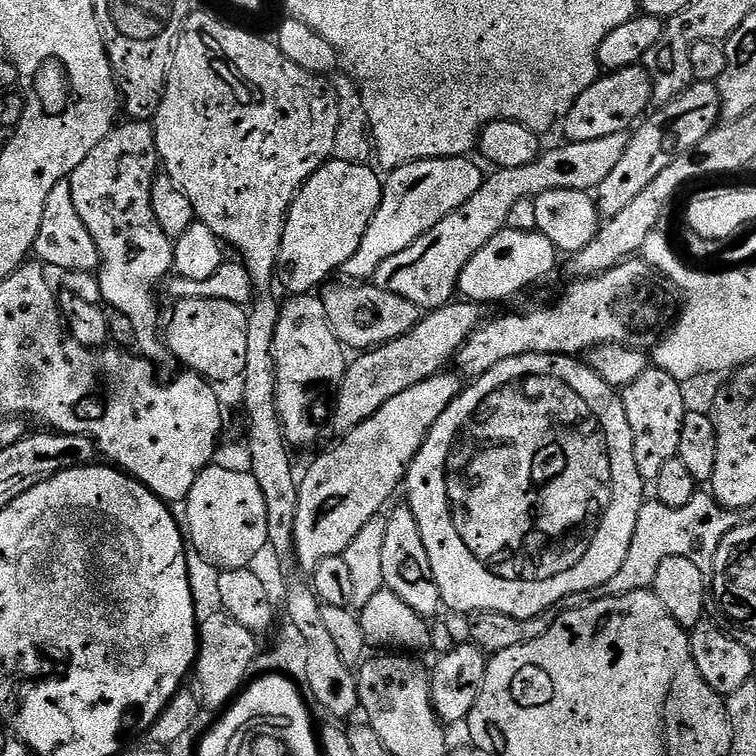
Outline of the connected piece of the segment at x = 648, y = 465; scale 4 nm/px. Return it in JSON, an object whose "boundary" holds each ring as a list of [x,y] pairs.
{"boundary":[[[649,366],[634,382],[623,389],[626,418],[634,430],[634,458],[638,458],[638,471],[646,482],[658,478],[665,462],[677,459],[678,438],[682,438],[682,422],[686,405],[681,381],[676,380],[666,370]]]}

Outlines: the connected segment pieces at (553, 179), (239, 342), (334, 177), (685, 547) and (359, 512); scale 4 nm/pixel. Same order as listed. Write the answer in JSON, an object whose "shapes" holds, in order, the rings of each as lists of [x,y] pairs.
{"shapes":[[[[619,132],[609,134],[607,138],[594,138],[594,142],[564,142],[561,148],[541,151],[540,156],[530,162],[530,166],[495,169],[485,179],[478,194],[470,198],[470,202],[446,214],[438,226],[406,246],[402,254],[386,258],[386,262],[382,262],[376,271],[376,287],[390,294],[398,294],[398,298],[406,298],[406,302],[414,302],[414,306],[421,310],[435,310],[453,303],[466,262],[470,262],[470,258],[474,258],[474,254],[478,254],[478,250],[482,250],[482,246],[486,246],[494,234],[506,227],[510,210],[517,202],[559,188],[591,193],[602,182],[602,178],[606,178],[610,170],[618,166],[622,154],[626,154],[629,139],[628,132]]],[[[184,298],[179,301],[180,304],[172,312],[172,317],[168,320],[168,342],[166,338],[166,348],[173,352],[178,359],[185,365],[183,366],[187,371],[196,373],[197,376],[204,377],[209,382],[217,382],[216,380],[228,380],[232,375],[239,373],[246,362],[246,334],[248,333],[248,318],[245,309],[239,304],[231,304],[225,300],[201,300],[199,298]]],[[[334,158],[322,165],[300,187],[300,193],[294,198],[288,217],[284,220],[282,246],[278,246],[275,279],[279,287],[281,284],[285,288],[285,293],[294,296],[311,293],[331,272],[339,273],[344,263],[354,254],[354,250],[358,250],[362,234],[366,234],[384,193],[381,177],[376,177],[377,169],[373,168],[368,164],[342,162]]],[[[704,490],[697,491],[696,496],[690,498],[690,502],[686,502],[686,506],[677,508],[662,506],[654,498],[649,499],[642,506],[642,514],[638,514],[634,542],[630,542],[630,554],[626,554],[622,570],[618,570],[618,574],[614,574],[614,578],[610,578],[606,586],[596,589],[595,599],[605,600],[607,596],[621,596],[651,589],[654,574],[658,574],[658,566],[662,566],[666,558],[690,558],[690,562],[694,562],[698,570],[706,574],[711,573],[712,563],[722,538],[726,538],[730,530],[745,523],[745,520],[743,511],[723,508],[715,496]]],[[[442,370],[390,398],[382,410],[354,430],[343,433],[325,456],[318,457],[302,472],[298,480],[298,514],[294,517],[297,565],[300,563],[305,570],[311,570],[326,558],[343,556],[358,530],[370,518],[381,515],[385,511],[384,503],[401,491],[410,462],[414,462],[434,422],[438,422],[442,410],[460,393],[461,377],[455,371],[448,371]]]]}

